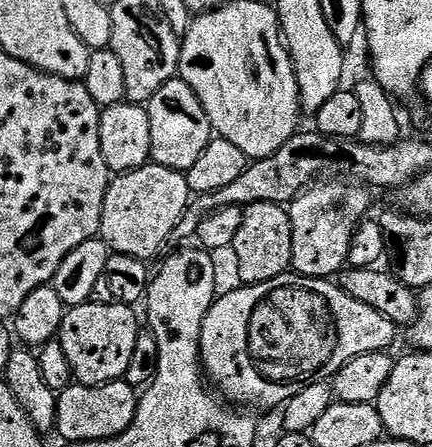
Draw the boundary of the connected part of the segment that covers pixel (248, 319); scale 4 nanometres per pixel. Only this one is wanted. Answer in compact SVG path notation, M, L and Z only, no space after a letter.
M289 271L280 277L270 279L266 283L258 283L257 285L241 284L239 288L232 289L229 293L221 292L216 300L212 302L210 311L202 323L202 335L200 336L200 363L207 380L233 406L252 407L248 405L257 405L260 409L279 410L294 395L298 395L298 391L306 391L306 387L310 387L316 381L328 381L335 377L336 372L341 367L346 363L350 363L350 359L354 359L358 355L366 355L367 353L383 353L391 350L393 348L391 345L396 341L398 327L394 322L386 319L386 315L382 315L382 311L374 311L374 307L366 307L366 303L358 303L358 299L354 299L335 280L322 277L301 277L295 272Z

